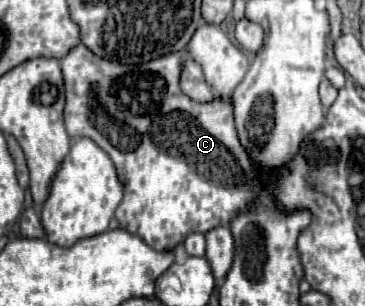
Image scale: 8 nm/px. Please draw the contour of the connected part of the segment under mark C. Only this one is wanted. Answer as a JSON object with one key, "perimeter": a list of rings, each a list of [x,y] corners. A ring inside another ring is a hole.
{"perimeter":[[[77,43],[63,59],[61,59],[61,69],[63,69],[63,79],[65,79],[65,95],[67,95],[67,105],[65,105],[65,127],[67,127],[67,133],[71,139],[81,139],[81,137],[89,137],[93,139],[115,163],[117,167],[117,173],[119,173],[119,179],[123,183],[123,201],[119,203],[119,209],[115,211],[115,217],[119,221],[119,225],[123,229],[127,229],[129,233],[133,233],[133,227],[135,233],[147,243],[151,245],[153,249],[157,251],[163,251],[163,249],[173,249],[177,243],[181,243],[185,239],[187,233],[191,231],[199,231],[199,233],[205,233],[217,225],[227,225],[233,215],[247,207],[247,203],[257,197],[257,193],[261,191],[261,179],[259,179],[259,173],[253,169],[249,157],[245,155],[245,149],[241,147],[239,139],[237,139],[237,131],[235,131],[235,123],[233,123],[233,107],[231,103],[225,103],[225,101],[211,101],[211,103],[195,103],[191,101],[189,97],[185,97],[185,93],[181,91],[179,87],[179,79],[181,79],[181,67],[185,63],[185,53],[169,53],[169,57],[159,57],[159,59],[153,59],[149,63],[143,63],[139,67],[127,67],[127,65],[119,65],[119,63],[111,63],[111,61],[105,61],[97,55],[93,55],[83,43]],[[99,107],[105,109],[105,113],[99,111]]]}

